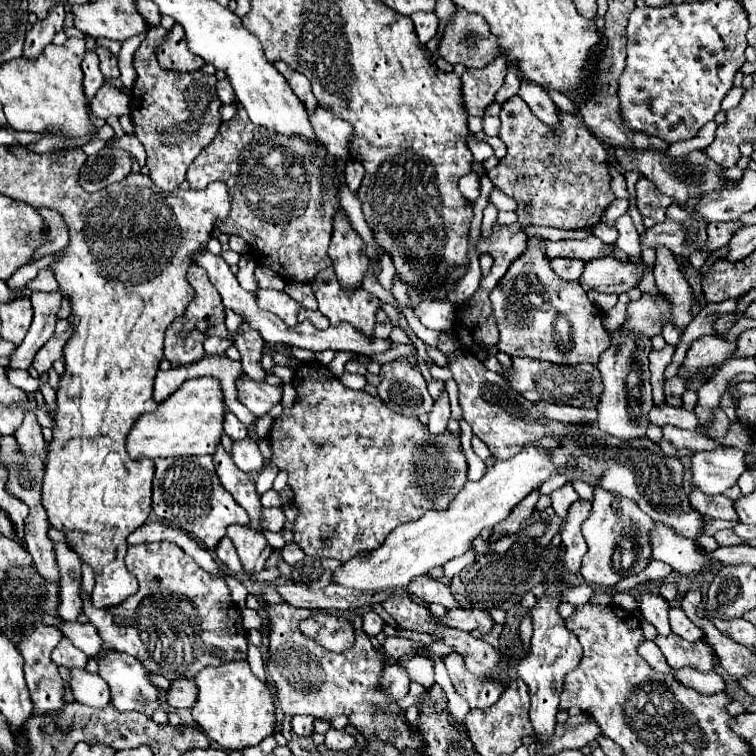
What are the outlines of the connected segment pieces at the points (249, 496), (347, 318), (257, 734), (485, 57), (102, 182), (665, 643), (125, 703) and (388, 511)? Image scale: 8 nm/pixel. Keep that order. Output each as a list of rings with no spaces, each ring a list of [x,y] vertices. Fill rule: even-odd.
[[[219,445],[219,451],[213,455],[215,457],[215,469],[217,469],[217,475],[223,483],[223,487],[233,495],[233,499],[249,513],[251,517],[251,523],[249,527],[255,529],[255,531],[263,531],[261,527],[261,519],[263,519],[263,505],[261,505],[261,499],[257,495],[257,489],[255,489],[255,483],[249,479],[247,473],[239,471],[231,459],[231,455],[225,453],[225,449]]]
[[[331,267],[317,273],[311,281],[313,293],[319,301],[319,311],[329,319],[333,327],[341,323],[351,323],[369,341],[375,339],[375,311],[379,309],[379,299],[369,291],[355,291],[355,295],[343,295],[339,283],[335,283],[335,273]]]
[[[229,661],[219,667],[205,667],[195,677],[197,701],[193,705],[193,719],[203,733],[217,745],[229,751],[241,751],[259,745],[275,729],[275,705],[267,685],[259,681],[247,661]]]
[[[457,7],[457,15],[455,21],[451,25],[447,25],[443,39],[439,43],[439,55],[445,57],[451,65],[455,63],[463,63],[465,67],[485,67],[487,63],[491,63],[495,59],[495,37],[491,35],[485,19],[479,19],[479,15],[471,15],[467,11],[459,11]]]
[[[105,147],[97,157],[87,157],[79,173],[79,183],[85,191],[99,191],[111,183],[123,181],[131,173],[133,155],[121,147]]]
[[[671,633],[669,637],[657,635],[655,643],[663,651],[667,663],[673,669],[685,669],[691,667],[701,673],[713,673],[717,667],[717,655],[711,651],[711,647],[701,639],[701,641],[685,641],[683,637]]]
[[[107,651],[105,657],[95,657],[97,665],[99,665],[99,675],[107,681],[109,689],[111,689],[111,703],[119,709],[119,711],[139,711],[151,717],[151,713],[159,707],[159,691],[157,687],[149,681],[149,671],[141,665],[139,659],[127,655],[127,653],[119,653],[119,651]]]
[[[317,361],[303,363],[303,367],[299,367],[299,371],[295,371],[293,387],[297,391],[297,403],[293,405],[293,409],[283,411],[283,415],[279,419],[275,419],[275,423],[273,423],[271,431],[269,431],[269,441],[271,441],[271,447],[273,447],[271,461],[279,469],[285,469],[289,473],[289,485],[291,485],[291,489],[295,493],[295,499],[293,501],[301,509],[301,515],[295,521],[293,535],[295,535],[295,543],[303,549],[305,555],[331,557],[331,559],[337,559],[341,563],[347,563],[353,557],[359,557],[363,553],[371,553],[371,551],[375,551],[377,547],[383,545],[383,539],[397,525],[415,521],[415,519],[419,519],[429,509],[445,511],[449,507],[451,499],[463,489],[463,485],[467,481],[467,459],[465,459],[465,455],[461,451],[461,437],[459,437],[459,433],[453,433],[453,431],[447,429],[443,435],[431,435],[429,433],[429,427],[423,425],[417,417],[413,417],[413,415],[399,415],[399,413],[391,411],[389,407],[385,407],[379,397],[371,397],[365,391],[353,391],[353,389],[343,387],[339,383],[339,379],[333,377],[331,371],[325,365],[317,363]]]

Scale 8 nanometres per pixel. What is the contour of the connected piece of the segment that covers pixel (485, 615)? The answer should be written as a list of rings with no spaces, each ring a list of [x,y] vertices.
[[[451,609],[447,617],[437,617],[441,623],[447,621],[451,627],[459,627],[461,631],[481,631],[483,635],[489,635],[493,631],[493,619],[489,611],[481,609]]]

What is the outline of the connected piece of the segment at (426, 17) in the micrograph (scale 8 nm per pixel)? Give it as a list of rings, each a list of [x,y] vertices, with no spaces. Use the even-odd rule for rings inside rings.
[[[415,13],[411,15],[413,23],[415,23],[415,31],[419,35],[419,41],[425,45],[429,39],[435,37],[437,33],[437,17],[435,13]]]

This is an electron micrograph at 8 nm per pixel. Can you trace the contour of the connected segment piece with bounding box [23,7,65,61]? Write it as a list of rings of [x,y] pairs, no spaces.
[[[53,7],[51,13],[47,15],[47,19],[37,21],[25,37],[23,57],[33,61],[37,55],[41,55],[43,49],[53,43],[53,37],[63,29],[63,19],[65,19],[65,9],[63,7]]]

